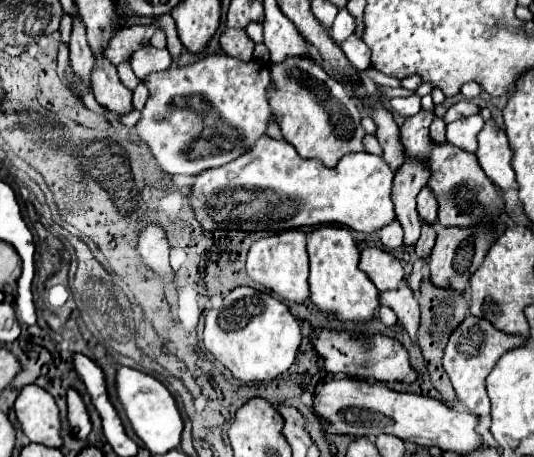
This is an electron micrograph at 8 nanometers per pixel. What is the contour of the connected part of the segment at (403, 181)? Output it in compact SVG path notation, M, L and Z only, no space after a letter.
M405 161L405 165L399 167L393 179L391 199L395 205L395 215L405 231L407 245L415 245L423 227L415 199L419 191L427 185L427 177L429 177L429 169L425 165L419 165L417 161Z

